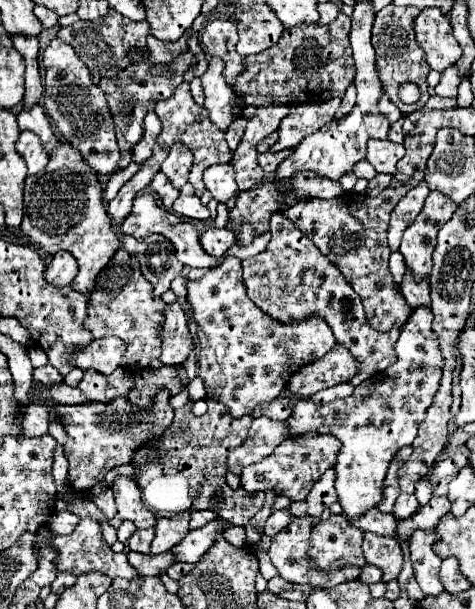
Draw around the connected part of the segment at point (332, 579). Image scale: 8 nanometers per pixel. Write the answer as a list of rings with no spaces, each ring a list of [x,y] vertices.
[[[295,518],[281,530],[277,536],[271,540],[271,546],[268,549],[273,566],[279,570],[279,576],[289,580],[289,582],[299,582],[299,584],[309,584],[309,586],[319,586],[319,588],[333,588],[341,582],[355,580],[361,574],[359,566],[345,566],[345,570],[317,570],[317,566],[309,566],[309,528],[313,528],[313,518]]]

